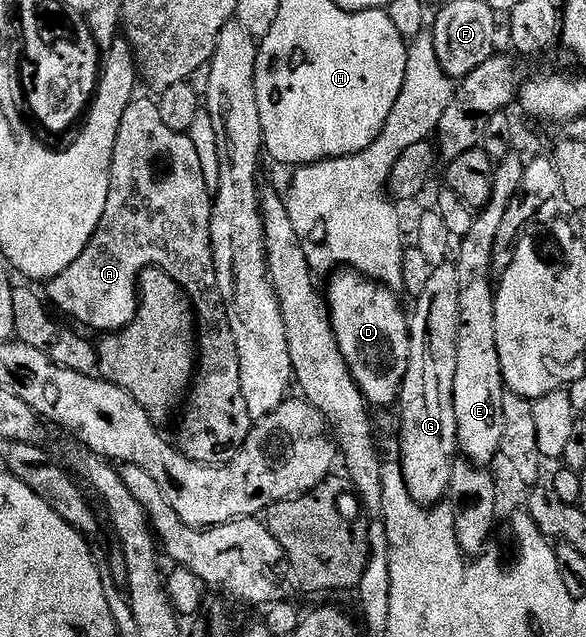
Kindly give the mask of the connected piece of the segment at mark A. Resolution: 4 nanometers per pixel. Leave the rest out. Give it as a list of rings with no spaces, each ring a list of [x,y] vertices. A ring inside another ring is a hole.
[[[136,97],[130,102],[128,109],[124,109],[120,133],[116,133],[110,166],[108,205],[104,205],[104,217],[100,217],[100,225],[96,225],[96,233],[92,233],[84,253],[80,253],[80,257],[76,257],[76,261],[72,261],[72,265],[68,265],[64,273],[45,284],[45,298],[51,304],[54,302],[64,314],[79,319],[84,326],[91,327],[94,331],[123,331],[138,312],[138,278],[142,268],[159,267],[170,272],[193,302],[197,335],[196,374],[181,412],[182,424],[178,427],[176,446],[192,461],[221,465],[236,457],[246,444],[252,420],[248,405],[244,402],[244,393],[240,389],[240,353],[236,353],[236,337],[232,337],[232,325],[228,321],[222,296],[217,292],[210,232],[213,208],[212,192],[208,185],[204,185],[204,169],[200,169],[200,156],[197,155],[196,145],[192,145],[189,134],[168,129],[153,98]],[[163,156],[167,158],[162,163],[166,172],[158,175],[154,161]]]

